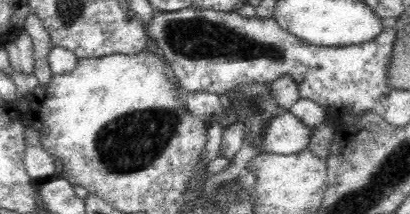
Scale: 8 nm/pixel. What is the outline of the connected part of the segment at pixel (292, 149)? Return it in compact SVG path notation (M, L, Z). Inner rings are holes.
M290 111L276 115L258 138L260 153L294 155L308 149L315 127L310 127Z

